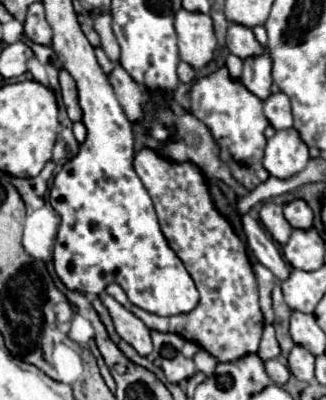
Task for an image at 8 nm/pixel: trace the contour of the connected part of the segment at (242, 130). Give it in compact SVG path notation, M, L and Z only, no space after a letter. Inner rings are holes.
M225 65L193 81L191 113L213 133L213 139L219 145L219 157L229 167L235 181L239 181L247 191L253 191L269 179L269 171L263 167L263 151L267 145L263 131L269 125L263 115L263 101L253 95L241 79L233 79Z

